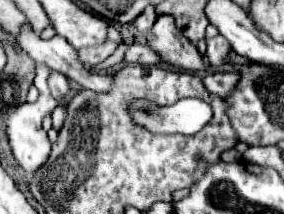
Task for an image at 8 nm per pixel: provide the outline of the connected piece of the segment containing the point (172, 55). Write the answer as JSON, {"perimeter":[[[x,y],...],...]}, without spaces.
{"perimeter":[[[160,16],[158,22],[152,26],[150,34],[146,34],[146,40],[150,48],[162,56],[162,60],[170,62],[180,70],[196,72],[206,68],[196,46],[176,30],[172,16]]]}

